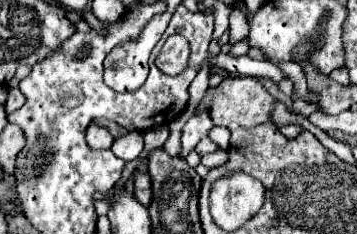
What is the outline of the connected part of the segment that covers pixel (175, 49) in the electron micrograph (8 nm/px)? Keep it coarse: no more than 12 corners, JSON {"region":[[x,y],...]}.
{"region":[[174,35],[164,43],[156,65],[178,75],[188,63],[186,39]]}

